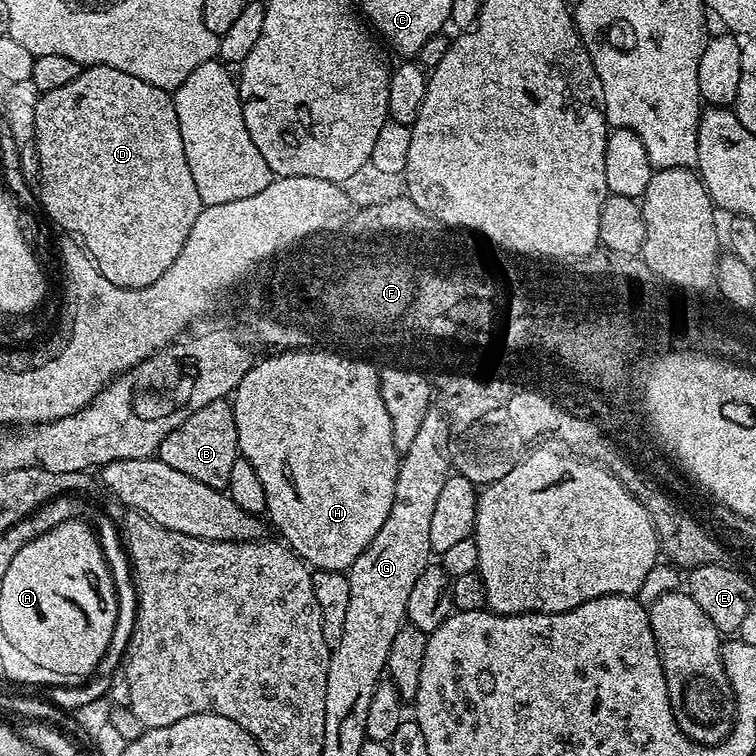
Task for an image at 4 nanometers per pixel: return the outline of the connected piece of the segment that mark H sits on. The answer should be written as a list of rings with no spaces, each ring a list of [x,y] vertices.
[[[299,350],[277,352],[265,355],[265,360],[257,359],[252,368],[238,382],[236,391],[230,397],[234,410],[234,426],[238,426],[238,446],[240,456],[254,466],[258,479],[262,481],[262,490],[266,490],[264,512],[272,519],[274,527],[280,531],[279,539],[291,548],[305,564],[316,570],[334,570],[344,572],[374,542],[374,534],[382,530],[382,522],[390,514],[390,506],[396,501],[396,479],[400,469],[401,453],[394,446],[394,430],[390,428],[390,414],[386,414],[386,405],[382,402],[380,373],[377,365],[367,364],[364,360],[355,360],[355,355],[339,356],[336,350]]]

